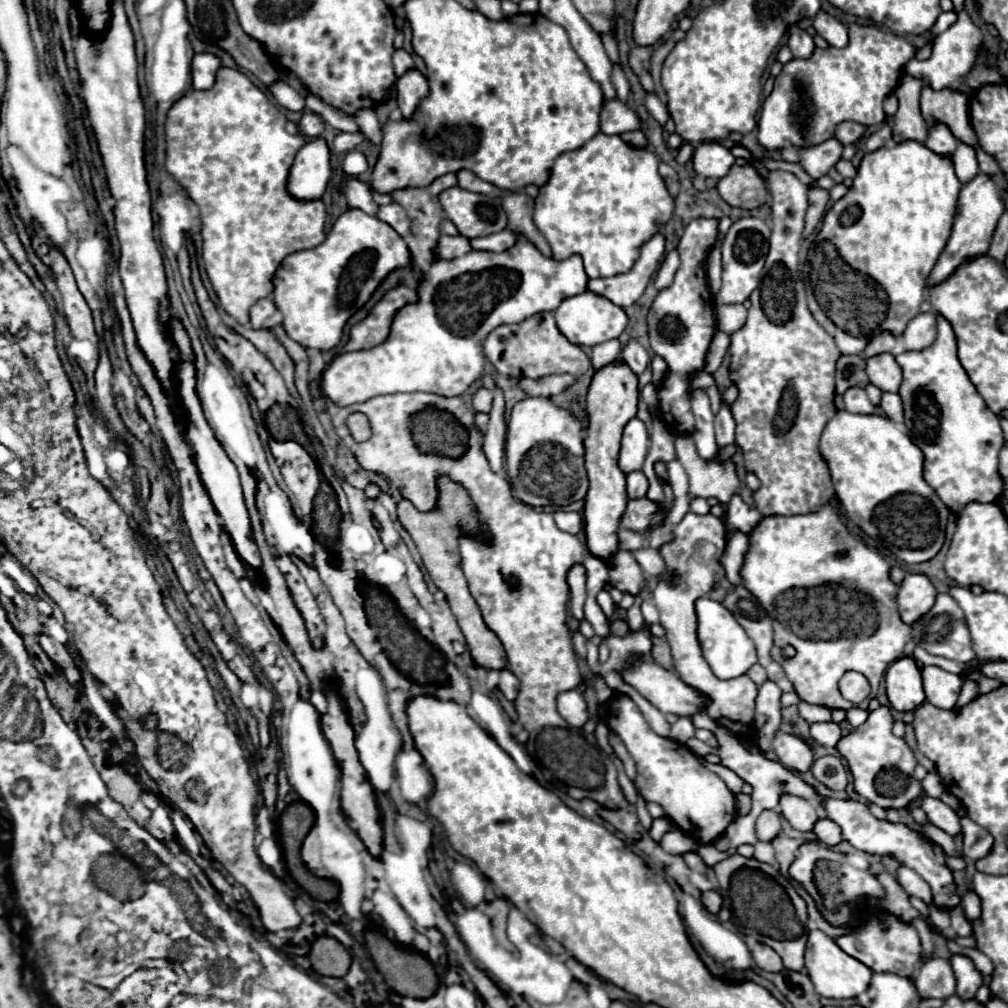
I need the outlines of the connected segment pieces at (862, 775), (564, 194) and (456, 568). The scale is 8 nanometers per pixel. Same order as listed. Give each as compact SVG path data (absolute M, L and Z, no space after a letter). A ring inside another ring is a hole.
M880 706L870 712L868 720L860 728L856 728L850 736L844 736L836 746L838 752L844 754L844 758L848 760L848 766L854 776L856 792L862 794L868 802L874 802L882 808L904 808L918 794L922 794L920 782L912 776L916 766L914 752L908 748L904 738L896 738L892 734L894 722L891 709L888 706ZM882 772L884 778L878 780Z
M598 132L582 148L562 154L550 180L536 198L536 226L548 240L556 260L572 254L584 258L588 278L606 278L628 272L640 246L670 220L674 198L658 174L658 158L632 148L620 136Z
M438 478L438 488L440 488L440 510L438 512L420 512L410 500L400 500L398 504L398 520L400 524L410 532L414 544L418 546L418 552L424 560L424 566L428 574L432 576L434 584L446 594L446 600L466 636L468 650L478 666L484 668L504 668L506 666L506 652L504 646L500 644L500 638L484 624L484 618L480 614L480 608L476 600L472 598L468 590L468 582L460 570L460 552L458 552L458 530L456 526L474 526L474 512L470 504L470 496L466 490L462 490L458 484L452 484L448 478Z

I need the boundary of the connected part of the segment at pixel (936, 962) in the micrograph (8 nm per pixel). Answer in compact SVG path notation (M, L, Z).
M944 958L924 960L914 974L914 984L922 998L948 998L956 992L954 972Z

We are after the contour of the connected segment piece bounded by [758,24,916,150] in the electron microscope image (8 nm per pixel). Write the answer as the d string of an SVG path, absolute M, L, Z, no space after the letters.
M848 26L850 44L846 48L828 48L820 50L816 48L814 54L806 60L792 60L788 62L782 72L776 76L774 92L764 100L760 120L758 120L758 140L766 150L780 150L786 146L802 148L802 146L814 146L834 136L834 128L844 122L852 120L864 126L876 126L886 120L882 102L884 96L888 96L896 84L898 78L904 72L904 64L914 58L916 48L910 46L904 38L898 38L890 32L884 32L876 26Z

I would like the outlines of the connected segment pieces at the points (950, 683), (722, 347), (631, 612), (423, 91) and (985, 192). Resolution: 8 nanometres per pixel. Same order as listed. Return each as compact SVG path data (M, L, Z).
M924 666L922 680L924 680L924 690L926 690L926 702L930 702L942 710L954 708L954 704L960 696L960 690L964 686L962 676L950 674L936 666Z
M718 330L718 332L714 334L714 338L712 338L712 342L710 342L710 348L708 348L706 366L704 366L704 370L706 370L706 372L714 374L714 372L720 368L720 364L722 364L724 356L726 356L728 346L730 346L730 338L728 338L728 334Z
M640 600L632 604L632 608L628 608L626 612L626 622L630 626L630 630L638 630L642 624L644 624L644 616L640 612Z
M410 68L396 82L398 90L398 106L404 118L410 118L418 106L418 102L428 94L428 80L418 68Z
M978 174L972 182L962 186L960 200L958 200L958 214L956 214L954 226L952 226L952 234L950 234L948 244L942 250L936 266L932 268L926 286L930 288L936 284L942 284L944 280L948 280L948 276L952 276L952 272L956 272L956 268L960 268L962 262L974 260L976 256L984 256L988 252L994 228L996 228L1002 212L1004 212L1004 204L1000 200L1000 192L986 174Z

